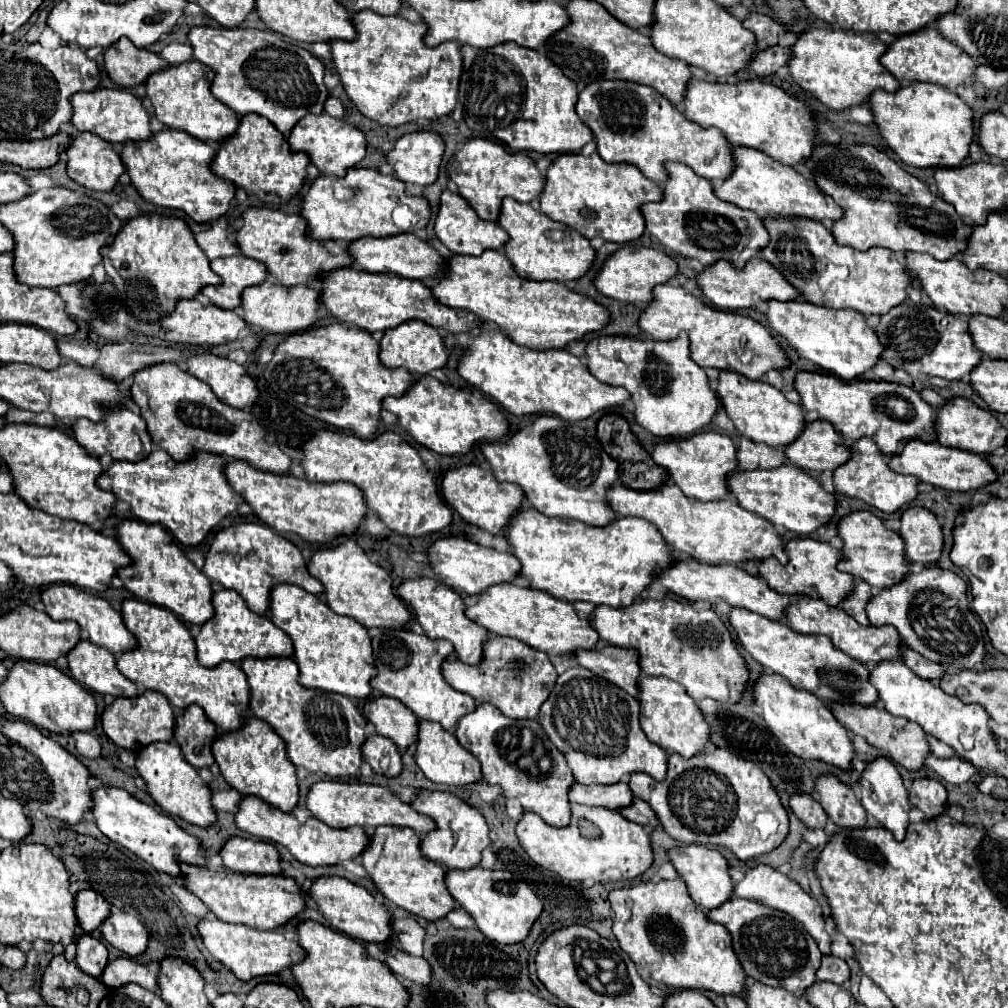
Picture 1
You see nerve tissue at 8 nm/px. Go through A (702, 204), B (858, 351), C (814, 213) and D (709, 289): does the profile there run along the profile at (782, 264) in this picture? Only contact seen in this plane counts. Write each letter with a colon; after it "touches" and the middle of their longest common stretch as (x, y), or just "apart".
A: touches (769, 236)
B: touches (833, 308)
C: touches (797, 217)
D: touches (781, 274)

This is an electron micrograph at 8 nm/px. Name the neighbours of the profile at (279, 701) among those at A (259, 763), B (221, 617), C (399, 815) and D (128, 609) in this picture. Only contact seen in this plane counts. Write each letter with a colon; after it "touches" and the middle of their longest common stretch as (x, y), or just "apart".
A: touches (277, 734)
B: touches (265, 658)
C: touches (331, 778)
D: touches (247, 684)

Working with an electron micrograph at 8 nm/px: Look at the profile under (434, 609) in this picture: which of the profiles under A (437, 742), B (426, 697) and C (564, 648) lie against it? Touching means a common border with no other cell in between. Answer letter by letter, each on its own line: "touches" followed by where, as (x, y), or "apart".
A: apart
B: touches (444, 639)
C: touches (476, 622)

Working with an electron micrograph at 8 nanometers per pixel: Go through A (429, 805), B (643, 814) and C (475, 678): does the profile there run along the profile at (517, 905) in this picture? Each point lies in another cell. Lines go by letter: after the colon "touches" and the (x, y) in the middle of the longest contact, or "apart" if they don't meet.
A: touches (463, 868)
B: apart
C: apart

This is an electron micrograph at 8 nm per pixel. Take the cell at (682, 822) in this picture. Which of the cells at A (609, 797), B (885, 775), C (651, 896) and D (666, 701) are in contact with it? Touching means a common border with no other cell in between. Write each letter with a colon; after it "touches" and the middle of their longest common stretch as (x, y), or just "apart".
A: touches (631, 789)
B: apart
C: apart
D: touches (688, 758)

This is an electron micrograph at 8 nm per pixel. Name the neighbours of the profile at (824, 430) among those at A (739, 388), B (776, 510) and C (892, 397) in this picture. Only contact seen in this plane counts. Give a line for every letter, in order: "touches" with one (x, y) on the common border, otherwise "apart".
A: touches (797, 437)
B: touches (798, 466)
C: touches (836, 431)

